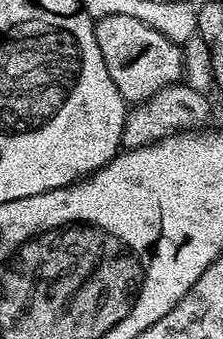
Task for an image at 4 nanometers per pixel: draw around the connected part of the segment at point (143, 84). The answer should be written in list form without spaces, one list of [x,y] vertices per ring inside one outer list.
[[[103,17],[96,20],[93,32],[99,53],[103,53],[103,65],[107,65],[107,73],[111,73],[111,81],[115,81],[115,89],[119,89],[126,104],[142,103],[165,87],[182,82],[185,70],[182,48],[151,29],[151,25],[143,25],[139,17]]]

